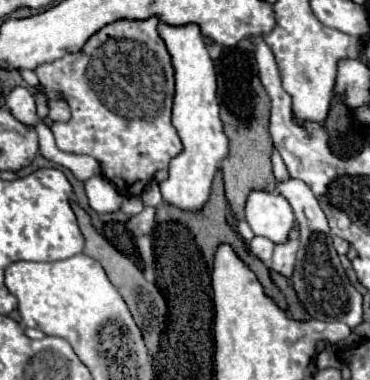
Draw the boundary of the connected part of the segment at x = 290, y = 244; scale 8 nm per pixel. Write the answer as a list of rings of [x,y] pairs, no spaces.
[[[293,226],[293,230],[289,232],[287,242],[275,246],[275,254],[271,258],[269,268],[289,278],[293,274],[293,264],[295,264],[297,250],[299,250],[299,228]]]

